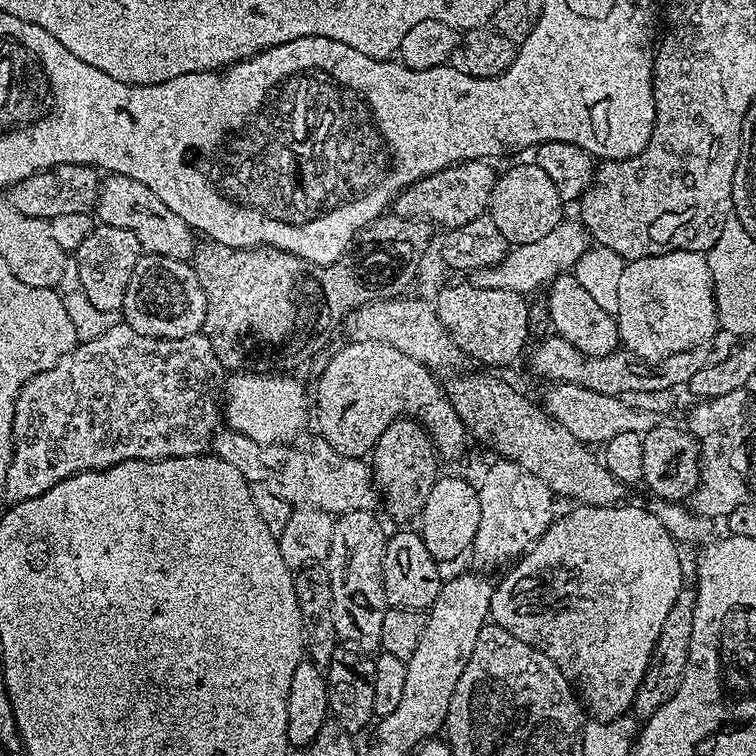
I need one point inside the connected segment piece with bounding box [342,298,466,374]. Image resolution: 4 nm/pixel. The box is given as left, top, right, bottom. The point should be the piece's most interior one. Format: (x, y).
(413, 326)

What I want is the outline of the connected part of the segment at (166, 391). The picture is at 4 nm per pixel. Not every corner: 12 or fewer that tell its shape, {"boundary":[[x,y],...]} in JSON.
{"boundary":[[119,322],[16,399],[3,495],[160,460],[202,334]]}

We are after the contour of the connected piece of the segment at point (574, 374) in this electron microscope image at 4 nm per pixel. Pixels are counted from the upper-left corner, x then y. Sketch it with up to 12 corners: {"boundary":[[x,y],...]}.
{"boundary":[[561,336],[536,348],[548,382],[600,394],[686,386],[694,374],[730,358],[738,337],[666,357],[653,370],[629,353],[587,356]]}

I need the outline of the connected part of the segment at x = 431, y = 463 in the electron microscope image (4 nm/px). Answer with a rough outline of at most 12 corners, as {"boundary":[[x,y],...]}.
{"boundary":[[401,418],[370,453],[382,504],[419,517],[436,485],[438,449]]}

